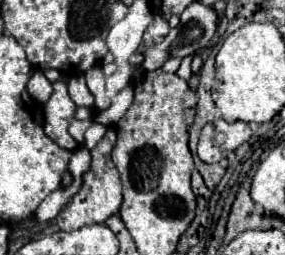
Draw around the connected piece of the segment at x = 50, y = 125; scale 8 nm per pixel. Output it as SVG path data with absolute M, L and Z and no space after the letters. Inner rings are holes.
M67 78L53 82L53 94L45 104L45 132L49 136L69 136L67 128L75 118L75 108L67 94Z

